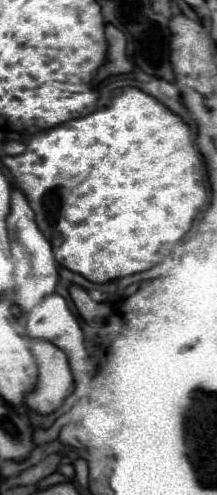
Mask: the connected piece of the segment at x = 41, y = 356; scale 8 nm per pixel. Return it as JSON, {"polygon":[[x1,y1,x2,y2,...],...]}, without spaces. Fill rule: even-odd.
{"polygon":[[33,340,33,356,37,358,39,366,39,382,35,392,25,398,25,404,41,414,49,414,65,400,73,374,65,352,49,342]]}

